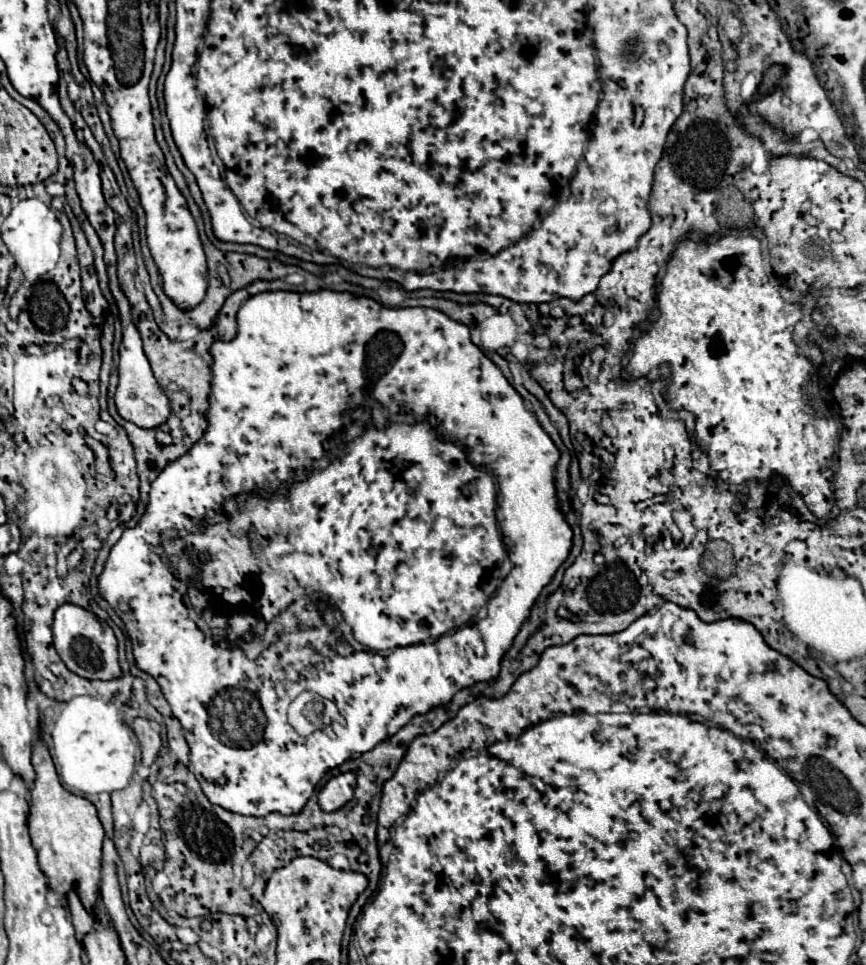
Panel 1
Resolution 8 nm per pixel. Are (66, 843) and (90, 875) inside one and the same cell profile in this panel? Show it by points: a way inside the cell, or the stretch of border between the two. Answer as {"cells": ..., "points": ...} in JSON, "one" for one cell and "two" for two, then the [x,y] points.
{"cells":"one","points":[[75,859]]}

